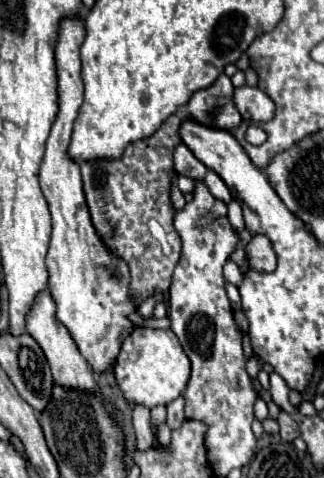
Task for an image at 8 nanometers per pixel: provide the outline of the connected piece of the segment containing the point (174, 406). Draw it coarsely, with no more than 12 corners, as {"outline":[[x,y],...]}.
{"outline":[[184,399],[168,405],[168,425],[176,429],[184,423]]}

